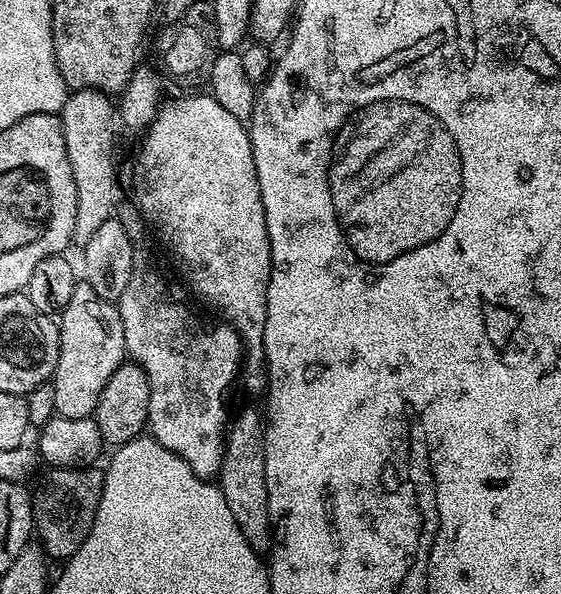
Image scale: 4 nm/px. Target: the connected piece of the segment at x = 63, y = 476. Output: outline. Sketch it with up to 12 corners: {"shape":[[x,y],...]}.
{"shape":[[49,470],[32,493],[37,544],[65,563],[88,535],[103,470]]}

